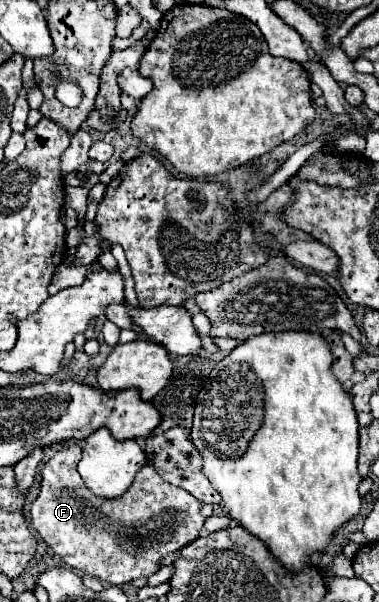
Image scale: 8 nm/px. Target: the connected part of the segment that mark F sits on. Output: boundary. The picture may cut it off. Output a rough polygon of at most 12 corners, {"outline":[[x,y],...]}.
{"outline":[[65,444],[33,526],[109,584],[155,574],[199,538],[201,502],[145,464],[117,500],[89,494]]}

